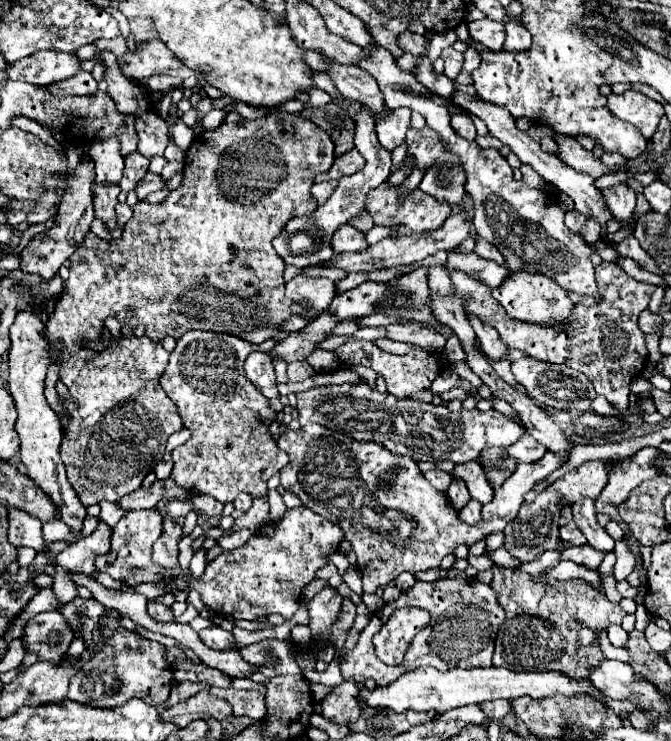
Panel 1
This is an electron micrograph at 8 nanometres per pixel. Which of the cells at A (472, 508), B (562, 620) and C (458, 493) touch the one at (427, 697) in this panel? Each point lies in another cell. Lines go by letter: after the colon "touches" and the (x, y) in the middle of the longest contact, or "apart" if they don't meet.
A: apart
B: touches (540, 671)
C: apart

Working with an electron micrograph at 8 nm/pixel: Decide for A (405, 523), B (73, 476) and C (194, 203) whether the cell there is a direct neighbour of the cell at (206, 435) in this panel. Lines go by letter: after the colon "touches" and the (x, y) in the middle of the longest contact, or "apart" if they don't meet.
A: touches (285, 454)
B: touches (166, 392)
C: touches (218, 332)

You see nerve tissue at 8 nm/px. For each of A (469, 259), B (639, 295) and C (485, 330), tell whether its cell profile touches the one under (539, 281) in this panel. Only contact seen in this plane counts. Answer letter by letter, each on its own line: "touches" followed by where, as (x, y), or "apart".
A: touches (501, 281)
B: touches (529, 321)
C: apart

